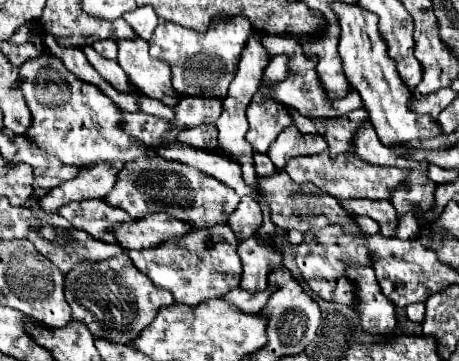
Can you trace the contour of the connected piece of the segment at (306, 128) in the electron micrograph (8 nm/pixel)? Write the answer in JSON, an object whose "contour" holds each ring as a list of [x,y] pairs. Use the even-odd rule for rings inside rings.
{"contour":[[[287,106],[287,112],[293,116],[295,126],[303,134],[319,134],[319,136],[323,136],[327,140],[329,148],[331,148],[331,156],[353,150],[353,134],[357,132],[357,128],[361,126],[361,122],[367,116],[365,108],[353,110],[351,114],[335,116],[335,118],[303,116],[297,110],[291,110],[289,106]]]}

